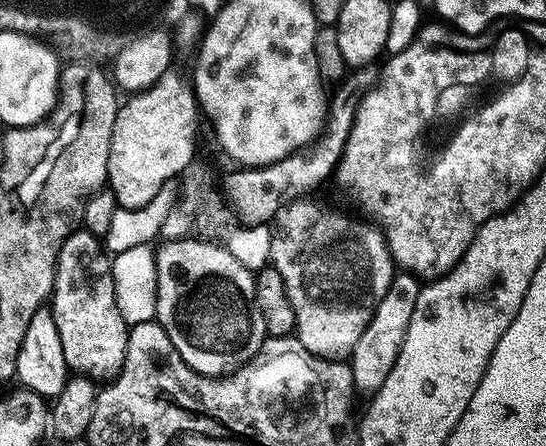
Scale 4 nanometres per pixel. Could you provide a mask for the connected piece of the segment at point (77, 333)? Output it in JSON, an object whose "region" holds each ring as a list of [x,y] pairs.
{"region":[[[79,229],[73,231],[64,241],[58,258],[58,271],[54,275],[52,310],[56,329],[60,329],[60,345],[64,345],[64,361],[75,376],[95,381],[113,381],[117,377],[124,365],[124,353],[128,349],[130,336],[127,323],[117,309],[111,260],[99,236],[91,231]]]}

